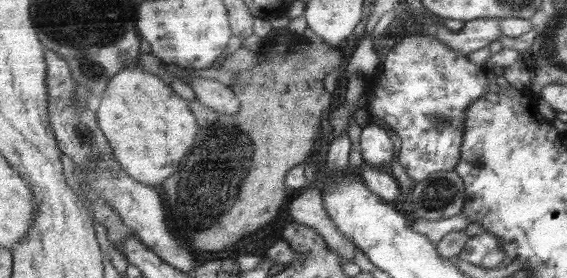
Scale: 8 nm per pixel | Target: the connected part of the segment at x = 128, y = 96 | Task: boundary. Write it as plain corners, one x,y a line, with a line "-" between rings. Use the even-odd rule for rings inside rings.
128,67
111,80
97,111
121,167
129,177
155,188
177,172
179,162
187,156
201,129
190,102
179,96
172,85
169,87
139,67

